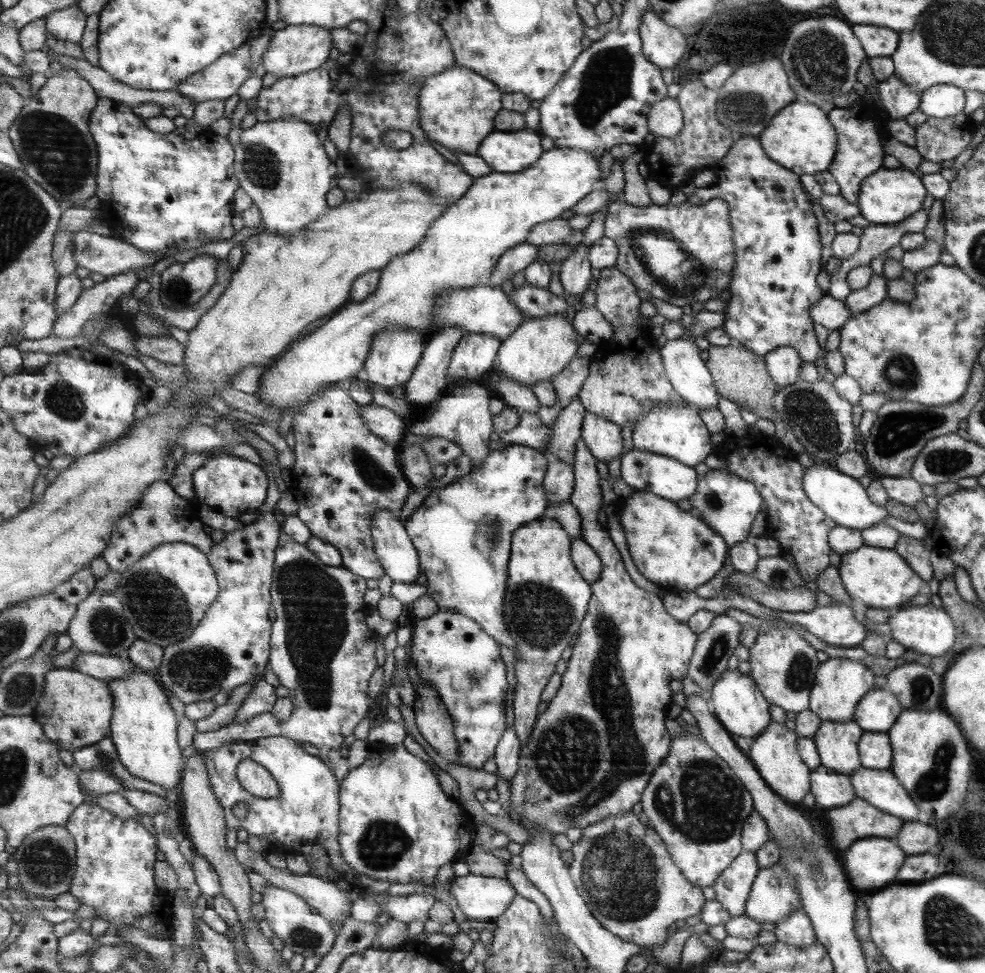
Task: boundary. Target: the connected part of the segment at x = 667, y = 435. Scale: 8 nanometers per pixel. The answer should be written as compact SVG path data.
M661 404L651 411L645 412L635 424L631 432L633 449L641 452L655 453L671 457L673 460L692 467L713 451L709 443L710 432L698 414L698 409L689 404Z

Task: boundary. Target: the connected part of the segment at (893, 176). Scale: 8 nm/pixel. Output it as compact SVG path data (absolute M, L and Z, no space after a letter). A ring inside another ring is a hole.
M881 168L874 175L867 176L863 180L862 188L859 190L857 206L859 214L871 225L887 225L901 222L904 218L911 216L915 210L921 208L923 196L927 194L926 188L921 186L921 180L911 174L910 171L900 168Z

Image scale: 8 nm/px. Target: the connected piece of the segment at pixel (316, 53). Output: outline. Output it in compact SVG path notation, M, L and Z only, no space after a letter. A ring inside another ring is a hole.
M285 25L279 31L275 31L271 41L267 44L267 50L261 55L261 64L267 74L277 77L291 77L301 73L315 70L327 60L329 50L333 49L329 29L313 25Z

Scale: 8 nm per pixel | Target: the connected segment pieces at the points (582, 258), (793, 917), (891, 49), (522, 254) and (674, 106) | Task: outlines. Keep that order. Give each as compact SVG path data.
M580 243L575 251L568 255L559 268L559 281L565 294L581 295L587 289L591 278L590 262L587 258L588 246Z
M801 908L775 922L773 934L777 941L803 948L817 940L810 918Z
M855 24L855 36L863 42L862 49L865 50L867 58L877 56L891 57L898 49L898 34L890 28L877 28L877 26L865 26Z
M523 242L511 247L499 258L490 276L489 286L499 286L501 282L511 278L516 272L521 272L527 264L535 261L537 261L536 246Z
M667 97L650 109L647 124L650 138L674 137L683 127L682 113L675 99Z

